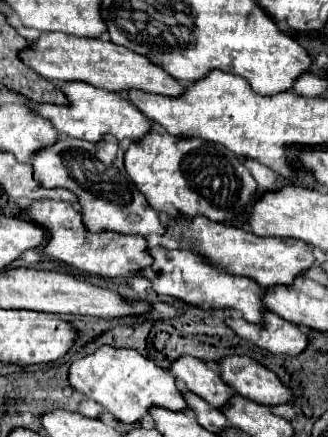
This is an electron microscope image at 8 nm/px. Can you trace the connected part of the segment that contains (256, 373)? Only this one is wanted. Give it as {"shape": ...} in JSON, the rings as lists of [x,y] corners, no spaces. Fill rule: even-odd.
{"shape":[[[226,357],[218,363],[222,379],[242,397],[262,405],[294,403],[294,393],[264,365],[250,357]]]}

